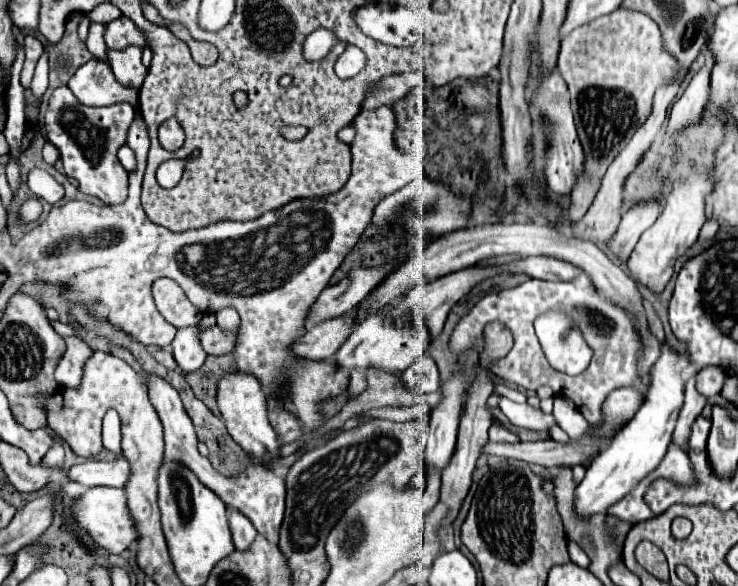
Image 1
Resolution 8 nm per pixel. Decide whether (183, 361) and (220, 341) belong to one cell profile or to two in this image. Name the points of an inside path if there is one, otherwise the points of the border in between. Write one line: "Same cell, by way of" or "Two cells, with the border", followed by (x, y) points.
Two cells, with the border (207, 355), (206, 351), (202, 348), (202, 345), (200, 344), (199, 333), (200, 330), (212, 326)

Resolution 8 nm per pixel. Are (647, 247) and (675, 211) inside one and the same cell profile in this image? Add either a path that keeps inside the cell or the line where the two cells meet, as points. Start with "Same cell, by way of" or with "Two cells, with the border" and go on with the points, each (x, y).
Same cell, by way of (660, 235)

